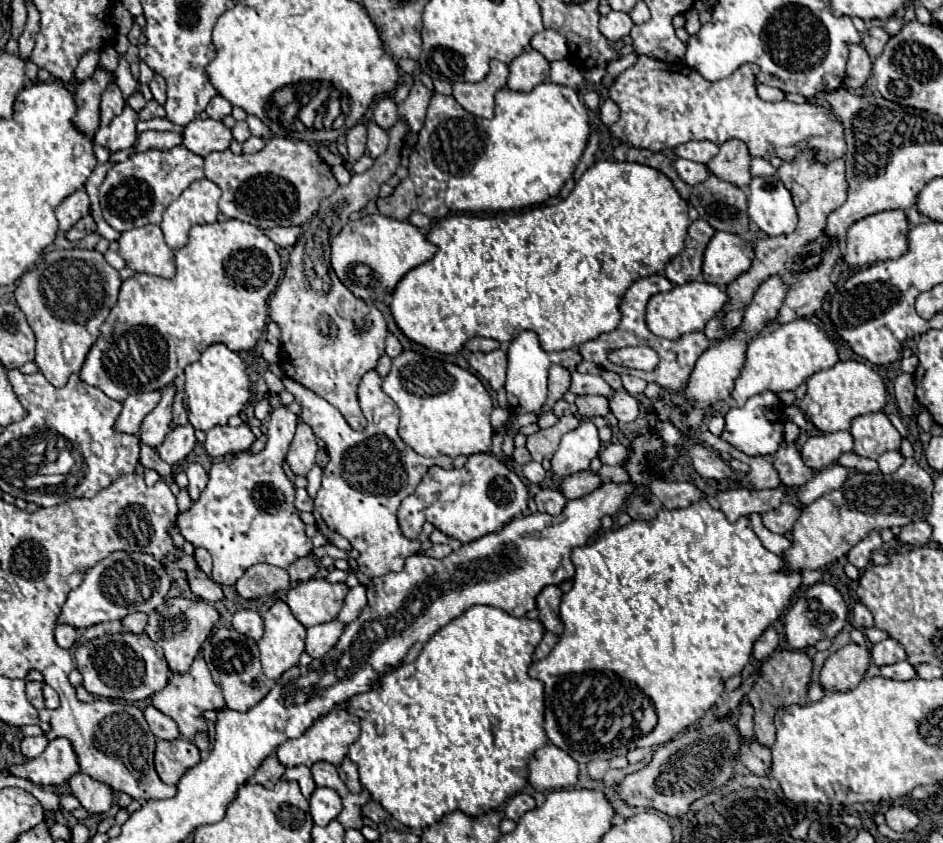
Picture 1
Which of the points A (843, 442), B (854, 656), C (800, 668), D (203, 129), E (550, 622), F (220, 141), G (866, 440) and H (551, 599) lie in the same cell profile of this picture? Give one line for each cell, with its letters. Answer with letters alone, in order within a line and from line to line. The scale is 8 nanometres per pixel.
A
B
C
D F
E H
G

